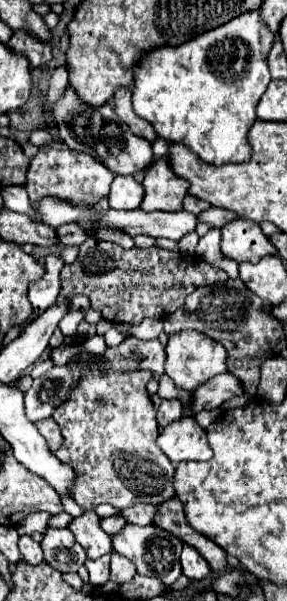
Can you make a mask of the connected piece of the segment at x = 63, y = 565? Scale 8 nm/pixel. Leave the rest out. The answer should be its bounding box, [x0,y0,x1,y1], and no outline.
[40,527,86,573]

